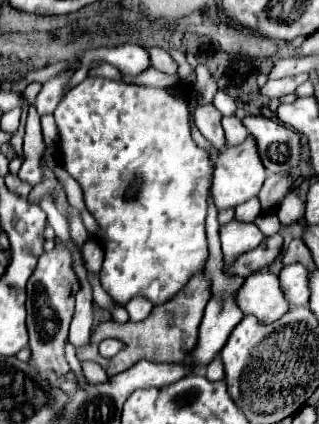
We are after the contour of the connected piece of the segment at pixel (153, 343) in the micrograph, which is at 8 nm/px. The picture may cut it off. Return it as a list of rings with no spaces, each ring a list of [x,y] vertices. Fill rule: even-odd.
[[[198,272],[192,280],[188,280],[188,284],[172,300],[168,300],[168,304],[154,306],[150,316],[142,322],[142,330],[140,330],[140,324],[134,324],[134,322],[128,322],[128,324],[118,324],[114,320],[100,322],[100,326],[92,332],[92,344],[80,348],[78,358],[96,360],[100,364],[106,364],[106,368],[104,368],[106,372],[92,362],[82,362],[86,380],[92,384],[104,384],[106,374],[114,376],[118,372],[124,372],[126,368],[134,366],[136,360],[140,360],[140,358],[154,360],[154,362],[184,362],[198,340],[198,326],[202,322],[206,302],[210,300],[210,282],[212,280],[210,280],[210,276],[206,276],[206,272]],[[134,328],[136,328],[136,332],[134,332]],[[106,338],[116,338],[116,340],[124,342],[124,348],[114,358],[102,358],[98,354],[98,344]]]

